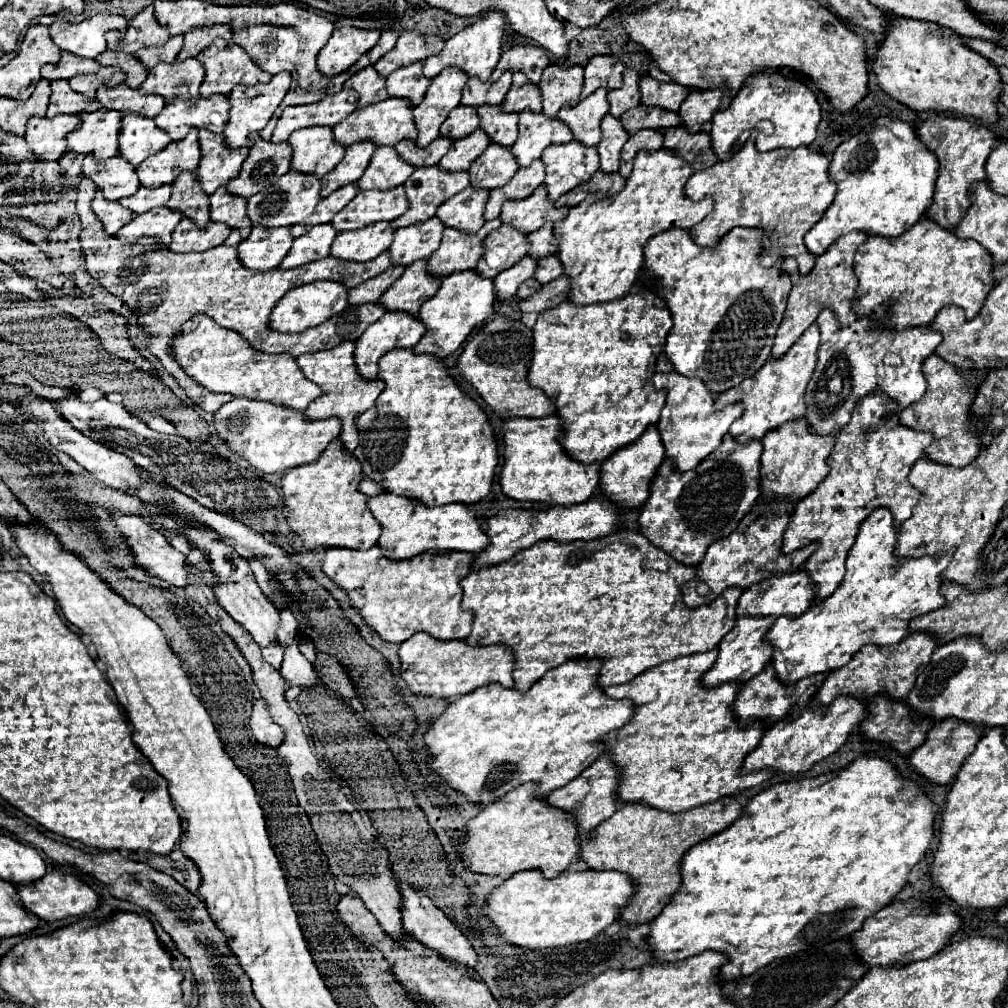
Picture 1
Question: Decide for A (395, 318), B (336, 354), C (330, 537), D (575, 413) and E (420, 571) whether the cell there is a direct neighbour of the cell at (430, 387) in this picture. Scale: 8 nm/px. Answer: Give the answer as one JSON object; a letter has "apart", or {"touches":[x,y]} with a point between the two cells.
{"A":{"touches":[387,352]},"B":{"touches":[366,410]},"C":{"touches":[360,464]},"D":"apart","E":"apart"}

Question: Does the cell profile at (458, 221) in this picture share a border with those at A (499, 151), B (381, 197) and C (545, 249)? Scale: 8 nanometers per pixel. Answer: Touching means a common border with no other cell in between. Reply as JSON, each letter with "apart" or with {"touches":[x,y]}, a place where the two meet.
{"A":{"touches":[480,186]},"B":"apart","C":"apart"}

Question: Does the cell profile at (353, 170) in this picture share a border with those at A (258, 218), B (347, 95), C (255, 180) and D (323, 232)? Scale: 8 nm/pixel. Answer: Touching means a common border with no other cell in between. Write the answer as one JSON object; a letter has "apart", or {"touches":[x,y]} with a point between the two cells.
{"A":{"touches":[320,188]},"B":"apart","C":"apart","D":"apart"}

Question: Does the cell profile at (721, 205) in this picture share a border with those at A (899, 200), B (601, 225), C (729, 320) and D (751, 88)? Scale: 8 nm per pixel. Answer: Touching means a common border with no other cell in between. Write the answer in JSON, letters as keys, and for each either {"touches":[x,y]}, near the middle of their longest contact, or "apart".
{"A":{"touches":[824,212]},"B":{"touches":[698,199]},"C":{"touches":[730,230]},"D":{"touches":[760,150]}}

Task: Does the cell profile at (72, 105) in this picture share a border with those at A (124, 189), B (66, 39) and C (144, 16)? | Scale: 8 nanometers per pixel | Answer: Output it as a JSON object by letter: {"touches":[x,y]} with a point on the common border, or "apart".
{"A":"apart","B":"apart","C":"apart"}

